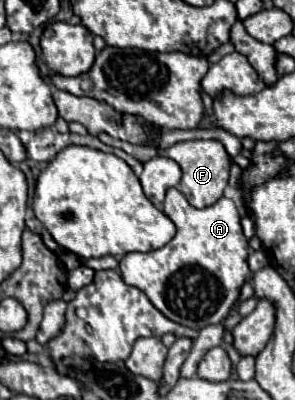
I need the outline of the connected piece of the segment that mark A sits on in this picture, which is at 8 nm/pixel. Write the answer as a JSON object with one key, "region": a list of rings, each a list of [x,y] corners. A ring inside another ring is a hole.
{"region":[[[170,189],[164,199],[164,213],[174,221],[174,225],[178,229],[174,239],[156,251],[124,255],[120,261],[120,271],[122,271],[124,281],[128,285],[134,285],[140,291],[144,291],[158,311],[162,311],[168,319],[172,319],[180,325],[186,325],[186,327],[198,331],[206,325],[222,323],[230,315],[232,307],[238,303],[240,289],[250,275],[248,255],[252,249],[248,245],[248,239],[242,233],[240,213],[238,213],[236,203],[226,197],[220,197],[214,205],[196,209],[184,199],[184,195],[178,189]]]}

